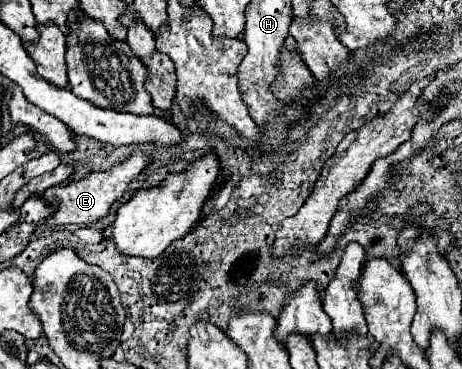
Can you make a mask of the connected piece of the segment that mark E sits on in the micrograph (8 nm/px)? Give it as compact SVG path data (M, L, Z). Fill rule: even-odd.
M135 150L127 160L115 164L113 168L109 168L105 172L91 172L87 178L49 188L43 196L45 196L45 200L57 198L59 200L59 208L57 208L57 212L49 220L45 220L45 224L47 226L65 226L65 224L85 224L85 226L91 226L91 224L95 224L97 220L101 220L101 218L105 218L109 214L111 204L117 202L123 196L123 192L127 190L129 182L135 176L139 176L139 172L149 162L151 162L151 158L147 154L143 154L141 150Z

